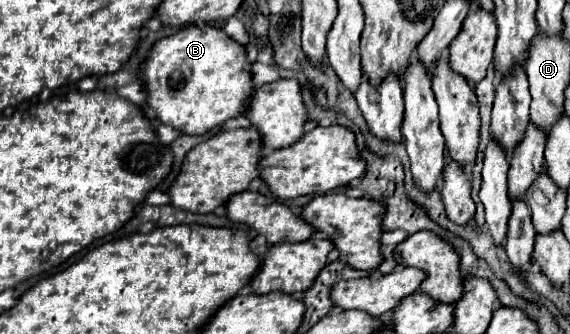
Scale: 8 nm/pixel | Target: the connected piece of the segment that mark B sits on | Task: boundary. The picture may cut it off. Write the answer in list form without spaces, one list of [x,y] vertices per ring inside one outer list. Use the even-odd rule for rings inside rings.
[[[212,24],[188,26],[174,36],[162,38],[150,50],[150,56],[142,64],[140,74],[144,76],[144,84],[148,90],[148,108],[156,114],[156,120],[168,126],[174,126],[182,134],[206,134],[226,120],[244,116],[248,110],[248,96],[256,90],[252,80],[252,62],[248,62],[246,46],[232,40],[222,28]]]

